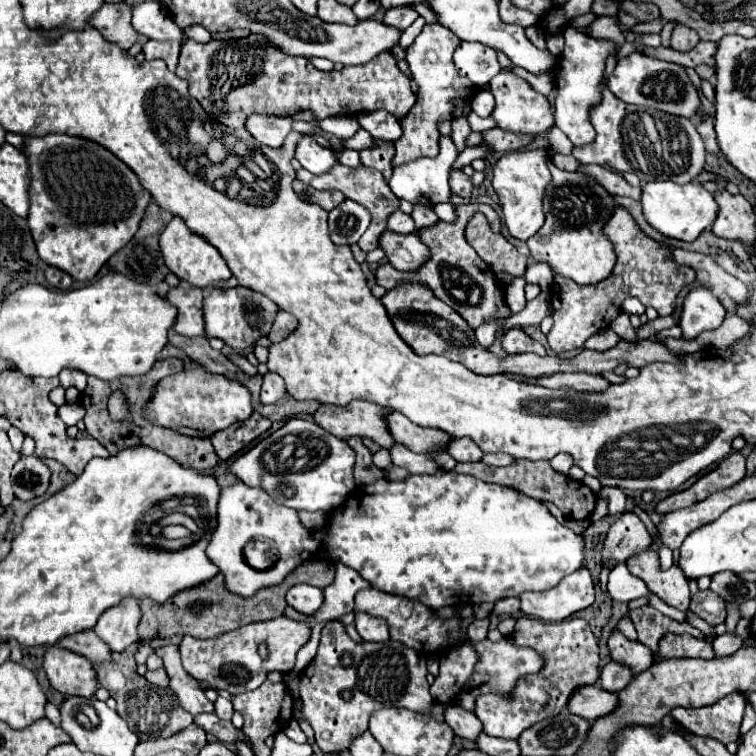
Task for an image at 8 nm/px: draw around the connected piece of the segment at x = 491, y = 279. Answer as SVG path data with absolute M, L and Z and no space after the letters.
M484 203L456 205L454 207L456 221L452 221L452 223L438 221L436 225L424 227L416 233L420 237L420 241L424 241L424 245L428 245L428 249L432 251L432 257L426 261L426 265L422 265L416 273L400 273L398 269L392 269L390 263L382 263L376 269L376 283L382 285L384 289L392 289L398 281L426 283L436 293L436 297L440 297L446 305L456 309L468 321L468 325L472 329L476 329L492 313L500 313L504 317L510 315L510 309L506 307L506 303L502 299L502 289L500 289L500 285L496 285L494 273L490 271L490 267L480 259L480 255L464 239L466 221L470 219L470 215L474 211L484 213L492 229L500 229L500 217L496 215L496 211L490 205L484 205Z

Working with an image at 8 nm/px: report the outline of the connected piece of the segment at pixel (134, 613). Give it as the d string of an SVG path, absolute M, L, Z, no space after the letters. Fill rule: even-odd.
M124 599L120 605L106 609L92 631L108 643L112 651L124 651L138 641L136 627L140 621L140 607L136 599Z

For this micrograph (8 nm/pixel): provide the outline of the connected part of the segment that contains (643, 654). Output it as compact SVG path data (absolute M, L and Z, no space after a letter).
M614 629L610 633L610 639L608 639L608 649L610 649L610 655L614 661L624 661L632 671L634 675L646 671L654 659L652 659L652 651L642 645L640 641L630 641L624 633L620 633L618 629Z

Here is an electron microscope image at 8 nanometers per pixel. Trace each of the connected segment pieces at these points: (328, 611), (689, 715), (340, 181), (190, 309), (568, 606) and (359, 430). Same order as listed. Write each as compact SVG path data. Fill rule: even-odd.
M344 563L336 565L336 579L332 585L324 589L324 603L322 607L312 615L312 621L322 623L324 619L338 619L352 611L354 607L354 595L358 589L371 587L368 581L360 577L354 569L348 569Z
M730 693L728 697L708 707L700 707L700 709L674 707L670 715L692 733L714 737L720 743L728 745L732 741L738 741L740 737L744 697L742 693Z
M338 163L332 171L322 173L322 175L312 175L312 173L308 173L308 171L302 167L302 169L296 171L296 177L300 177L302 183L312 185L312 187L316 187L316 189L328 189L328 191L334 189L334 191L340 191L340 193L344 193L348 199L352 199L352 201L364 205L364 207L370 211L370 215L372 215L372 225L368 227L368 231L364 233L364 237L360 237L360 241L358 241L357 244L360 245L360 249L366 251L366 253L370 253L370 251L376 249L378 237L380 237L380 233L386 229L386 219L388 219L388 215L398 209L398 199L396 199L396 195L388 189L388 183L384 181L384 177L382 177L376 169L370 169L370 167L346 169L344 165Z
M172 287L168 291L168 301L178 309L174 331L186 337L204 335L204 321L202 321L202 289L196 287Z
M580 567L572 575L564 577L558 587L542 593L522 593L520 605L522 613L544 619L544 621L562 621L568 615L586 609L594 603L594 585L590 571Z
M350 401L346 407L320 405L318 411L312 413L312 419L338 439L370 437L382 448L390 449L394 439L382 419L386 411L388 409L368 401Z

